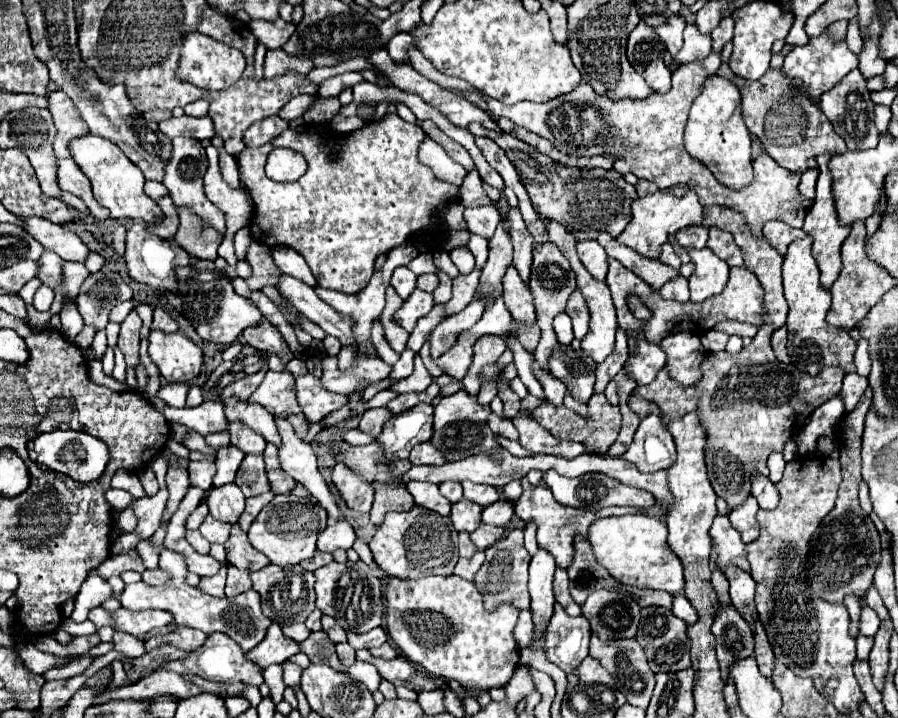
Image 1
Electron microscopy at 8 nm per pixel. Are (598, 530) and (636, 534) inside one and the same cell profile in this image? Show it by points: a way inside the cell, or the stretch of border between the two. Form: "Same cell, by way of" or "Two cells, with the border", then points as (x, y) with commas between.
Same cell, by way of (617, 535)

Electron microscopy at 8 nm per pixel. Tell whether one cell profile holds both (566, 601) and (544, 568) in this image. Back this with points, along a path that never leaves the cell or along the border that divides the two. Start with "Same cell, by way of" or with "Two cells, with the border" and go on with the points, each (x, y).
Two cells, with the border (556, 603), (553, 584), (555, 580), (555, 572), (558, 567)

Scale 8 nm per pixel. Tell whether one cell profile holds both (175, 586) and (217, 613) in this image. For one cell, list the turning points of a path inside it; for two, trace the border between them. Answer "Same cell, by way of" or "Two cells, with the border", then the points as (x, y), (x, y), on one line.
Same cell, by way of (189, 609)

